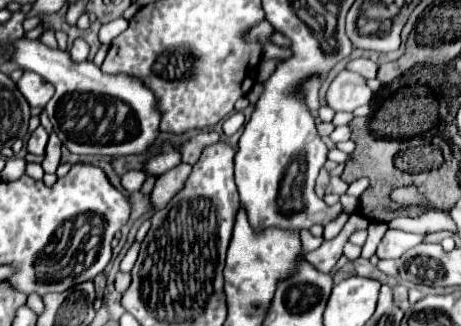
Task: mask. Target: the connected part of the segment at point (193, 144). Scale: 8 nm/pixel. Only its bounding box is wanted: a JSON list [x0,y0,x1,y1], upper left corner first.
[181,131,221,165]

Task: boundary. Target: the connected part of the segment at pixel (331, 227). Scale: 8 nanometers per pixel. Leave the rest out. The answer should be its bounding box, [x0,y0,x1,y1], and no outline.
[323,211,349,239]

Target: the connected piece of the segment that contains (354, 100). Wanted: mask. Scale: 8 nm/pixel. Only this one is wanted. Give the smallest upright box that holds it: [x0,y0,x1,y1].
[327,71,373,111]

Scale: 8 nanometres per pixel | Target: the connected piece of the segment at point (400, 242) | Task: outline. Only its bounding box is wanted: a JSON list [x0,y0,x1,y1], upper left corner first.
[377,229,423,259]

